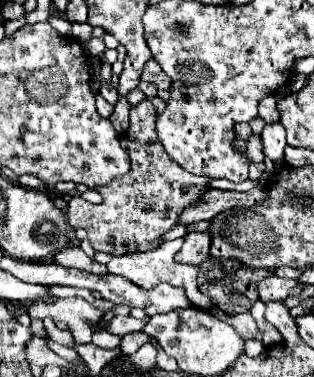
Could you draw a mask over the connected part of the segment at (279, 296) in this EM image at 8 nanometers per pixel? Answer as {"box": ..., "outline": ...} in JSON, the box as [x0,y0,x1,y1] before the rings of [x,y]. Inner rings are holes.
{"box":[258,276,298,302],"outline":[[[270,276],[266,280],[262,280],[262,284],[258,284],[258,294],[262,302],[276,302],[276,300],[284,300],[292,294],[292,288],[296,288],[298,282],[296,280],[286,280],[286,278],[278,278],[278,276]]]}

